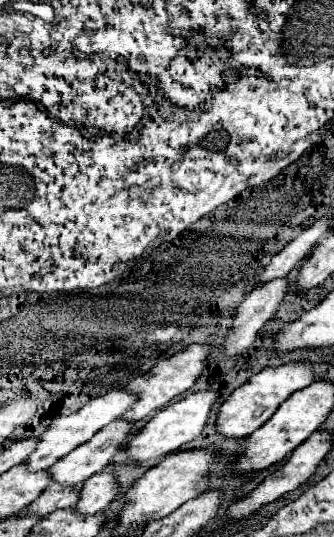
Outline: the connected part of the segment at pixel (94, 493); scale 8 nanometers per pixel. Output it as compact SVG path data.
M110 471L96 473L88 481L84 481L82 491L80 491L80 501L74 509L80 511L82 515L98 513L104 507L108 507L118 493L120 493L120 483L114 473Z

